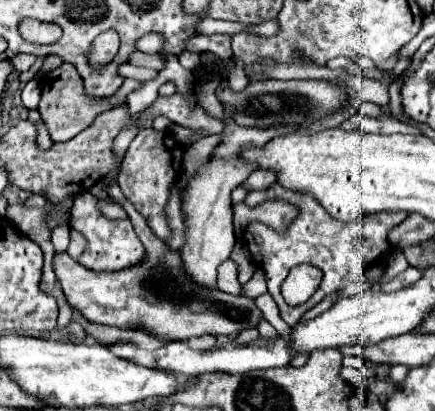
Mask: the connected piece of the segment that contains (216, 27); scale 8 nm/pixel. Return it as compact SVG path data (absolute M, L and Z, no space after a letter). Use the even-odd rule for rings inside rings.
M201 19L199 21L199 33L201 35L213 35L213 33L229 33L235 35L243 31L241 23L231 23L231 21L215 21L215 19Z

